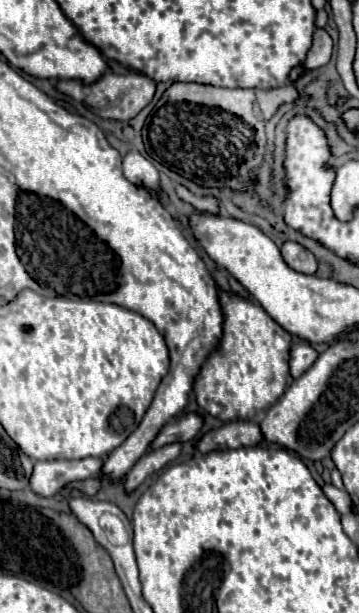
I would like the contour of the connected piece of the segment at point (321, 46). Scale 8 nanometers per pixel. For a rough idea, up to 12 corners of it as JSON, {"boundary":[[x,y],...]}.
{"boundary":[[317,29],[303,61],[305,71],[331,59],[331,37]]}

